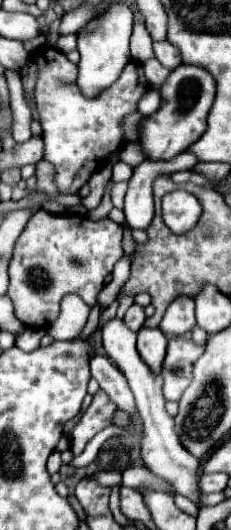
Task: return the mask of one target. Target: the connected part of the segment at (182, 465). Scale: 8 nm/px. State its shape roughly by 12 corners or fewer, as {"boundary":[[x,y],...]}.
{"boundary":[[122,320],[102,344],[124,372],[144,432],[140,456],[176,494],[196,500],[200,460],[178,440],[162,378]]}

